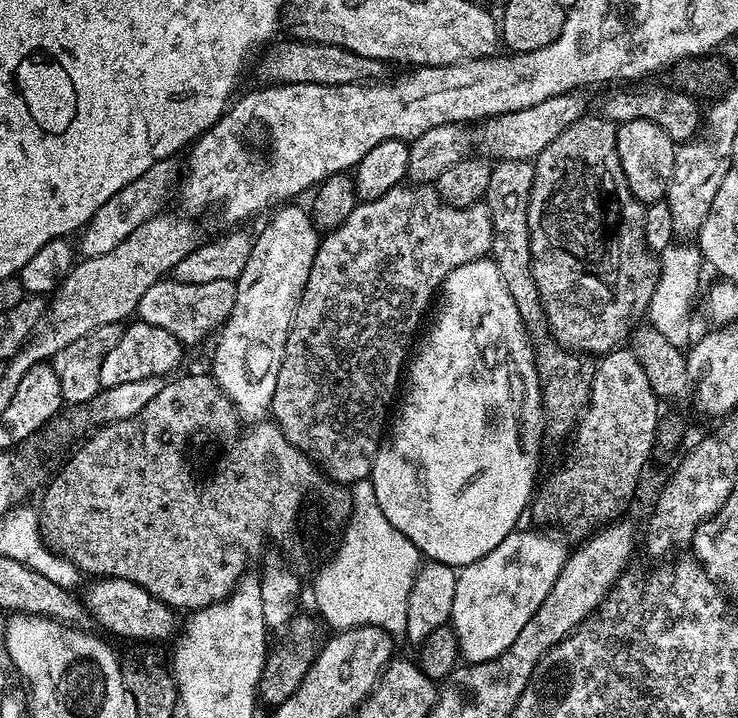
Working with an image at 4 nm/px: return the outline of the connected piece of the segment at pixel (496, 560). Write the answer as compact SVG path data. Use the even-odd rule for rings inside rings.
M536 530L540 532L511 532L490 554L478 558L478 562L470 562L465 568L456 573L457 585L454 591L454 604L450 626L458 638L461 657L469 664L490 662L490 658L498 658L522 634L522 626L534 618L538 606L546 602L546 594L558 582L558 574L570 555L567 548L556 536L551 536L551 531Z

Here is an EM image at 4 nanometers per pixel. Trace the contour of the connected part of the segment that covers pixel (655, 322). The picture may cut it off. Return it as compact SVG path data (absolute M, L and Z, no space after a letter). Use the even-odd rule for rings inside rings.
M673 242L658 254L658 259L660 262L658 284L654 288L646 318L652 328L658 330L671 345L682 350L692 340L692 337L690 338L692 324L688 320L690 306L698 290L700 274L702 270L704 271L703 256L699 247L693 243Z

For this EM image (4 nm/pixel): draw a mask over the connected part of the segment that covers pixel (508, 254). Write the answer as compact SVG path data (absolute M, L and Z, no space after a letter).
M502 160L492 164L490 186L486 186L483 203L488 205L490 222L492 223L491 259L495 260L502 278L506 282L506 290L510 290L510 298L514 298L514 306L518 306L518 314L529 333L536 334L546 324L544 308L540 304L540 295L532 277L532 255L530 254L530 226L528 225L528 203L530 190L534 186L534 164L530 160Z

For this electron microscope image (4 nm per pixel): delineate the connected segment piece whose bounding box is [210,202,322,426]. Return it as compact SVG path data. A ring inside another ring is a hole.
M288 202L273 212L276 213L273 214L272 221L260 233L255 233L249 261L246 262L241 276L235 280L236 300L228 320L219 329L220 338L212 352L210 369L212 379L224 391L226 398L230 398L241 421L248 426L259 424L272 411L274 386L278 386L278 370L282 370L282 358L286 354L286 338L290 334L290 326L298 310L302 290L306 290L310 266L314 266L314 258L318 254L322 239L321 229L316 227L312 213L307 207L299 208L296 202Z

